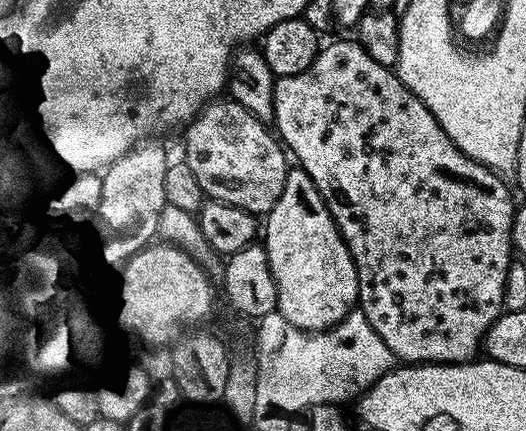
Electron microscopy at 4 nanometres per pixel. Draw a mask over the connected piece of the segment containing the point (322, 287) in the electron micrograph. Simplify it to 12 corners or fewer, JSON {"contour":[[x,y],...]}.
{"contour":[[304,169],[263,218],[277,310],[330,329],[354,259]]}

